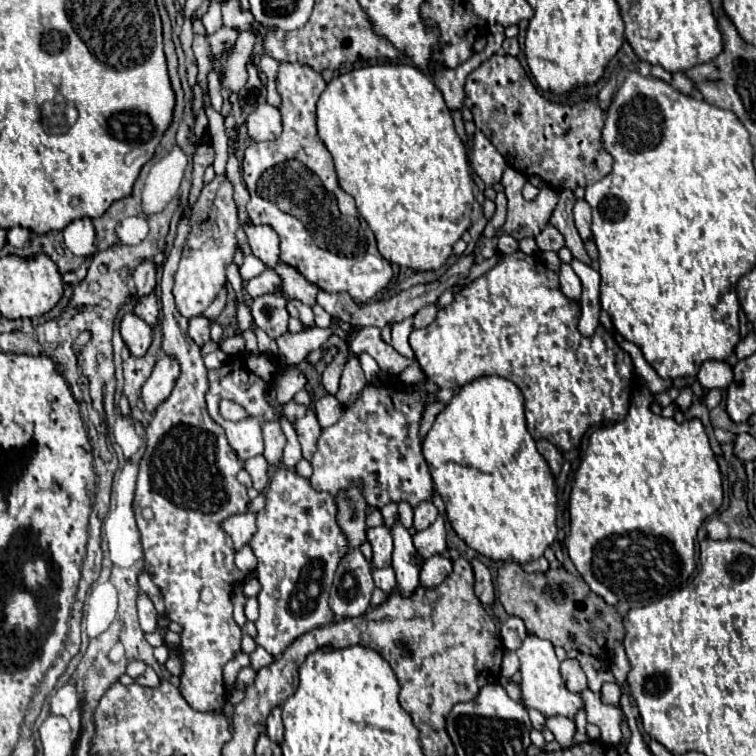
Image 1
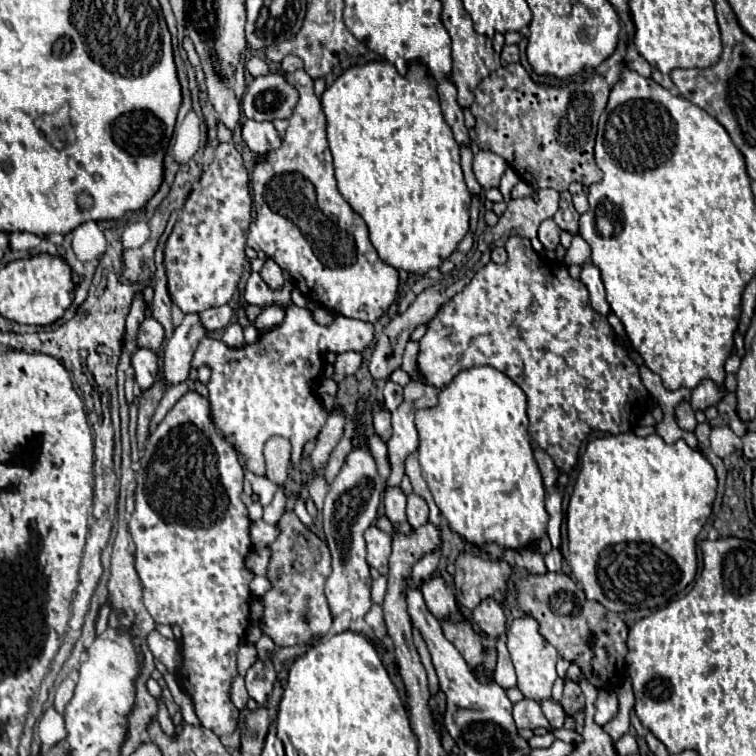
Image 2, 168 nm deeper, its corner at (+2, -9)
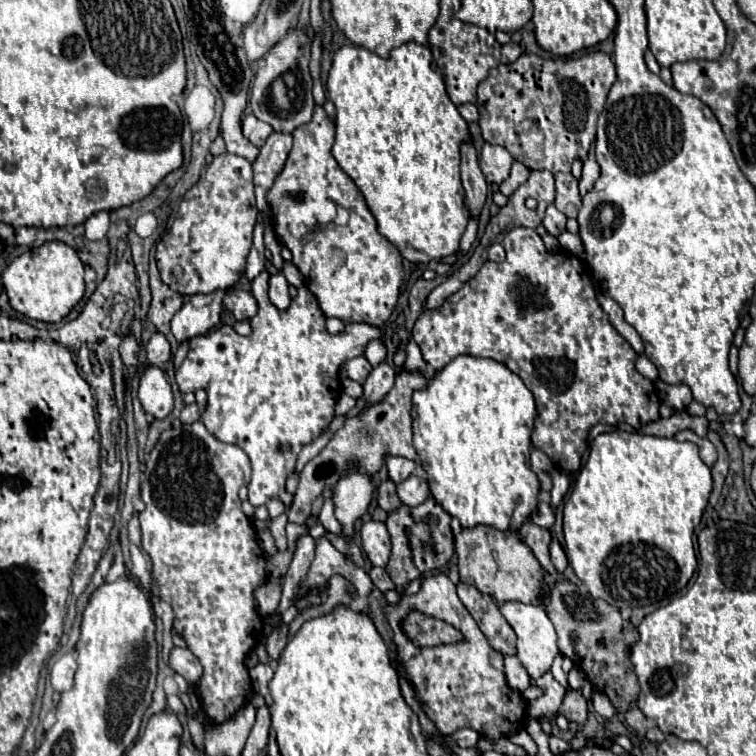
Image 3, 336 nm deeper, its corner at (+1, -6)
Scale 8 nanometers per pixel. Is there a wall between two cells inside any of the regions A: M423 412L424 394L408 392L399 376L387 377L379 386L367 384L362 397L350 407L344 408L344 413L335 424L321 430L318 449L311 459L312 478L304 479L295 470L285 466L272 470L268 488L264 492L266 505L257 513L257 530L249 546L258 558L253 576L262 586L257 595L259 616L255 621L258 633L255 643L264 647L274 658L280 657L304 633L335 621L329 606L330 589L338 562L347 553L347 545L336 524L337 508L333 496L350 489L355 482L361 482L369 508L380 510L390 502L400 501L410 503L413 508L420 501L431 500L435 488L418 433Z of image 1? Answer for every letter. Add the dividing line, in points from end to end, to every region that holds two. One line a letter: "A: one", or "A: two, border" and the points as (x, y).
A: two, border (309, 480), (309, 484), (316, 491), (325, 491), (333, 495)

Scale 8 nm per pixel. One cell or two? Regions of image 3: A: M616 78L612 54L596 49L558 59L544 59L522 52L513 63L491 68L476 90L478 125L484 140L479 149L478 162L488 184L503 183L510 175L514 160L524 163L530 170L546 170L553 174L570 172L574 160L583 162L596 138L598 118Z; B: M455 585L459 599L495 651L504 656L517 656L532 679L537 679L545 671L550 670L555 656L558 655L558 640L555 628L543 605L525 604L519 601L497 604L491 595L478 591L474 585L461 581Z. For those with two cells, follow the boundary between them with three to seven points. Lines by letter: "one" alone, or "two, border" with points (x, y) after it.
A: two, border (484, 142), (500, 144), (513, 160)
B: two, border (498, 604), (497, 608), (500, 614), (515, 635), (516, 655)

